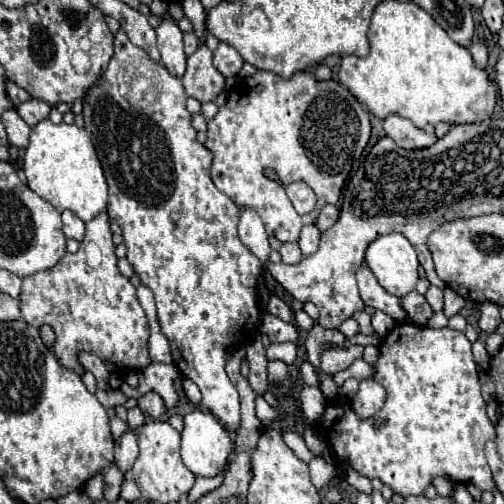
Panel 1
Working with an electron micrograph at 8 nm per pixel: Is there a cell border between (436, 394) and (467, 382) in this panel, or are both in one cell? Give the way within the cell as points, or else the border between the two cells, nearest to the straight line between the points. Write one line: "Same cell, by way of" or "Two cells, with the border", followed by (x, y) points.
Same cell, by way of (465, 382)

